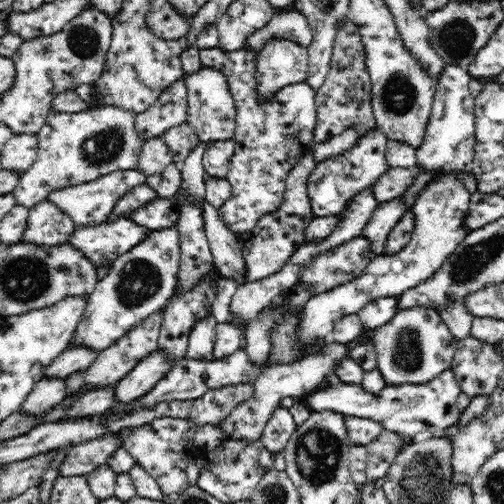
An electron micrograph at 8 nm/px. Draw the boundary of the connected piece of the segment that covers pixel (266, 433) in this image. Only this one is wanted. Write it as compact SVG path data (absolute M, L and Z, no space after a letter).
M278 406L270 414L268 422L264 424L260 440L272 454L282 453L284 452L285 444L289 441L296 428L296 423L294 423L294 419L292 419L288 409Z

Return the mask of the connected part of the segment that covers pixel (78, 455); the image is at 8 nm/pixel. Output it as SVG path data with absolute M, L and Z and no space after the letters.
M109 432L100 438L70 446L66 458L58 466L58 477L84 477L90 474L97 466L107 464L108 456L122 444L116 433Z

